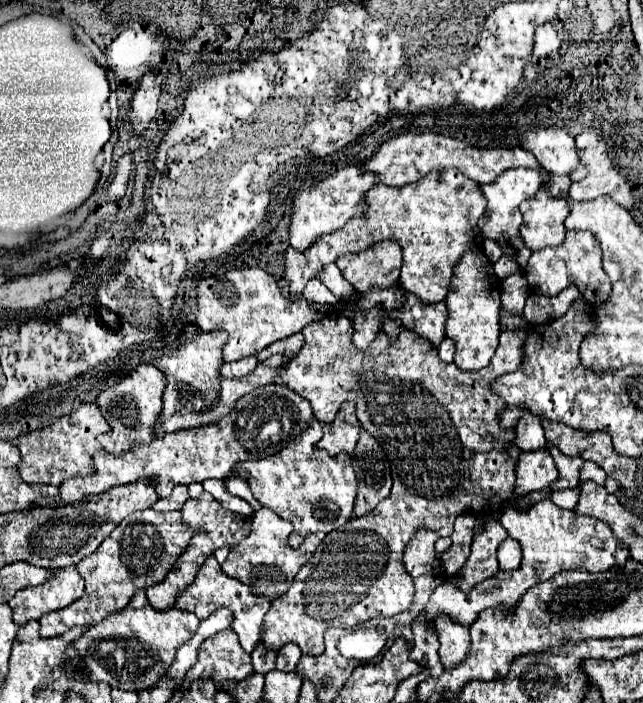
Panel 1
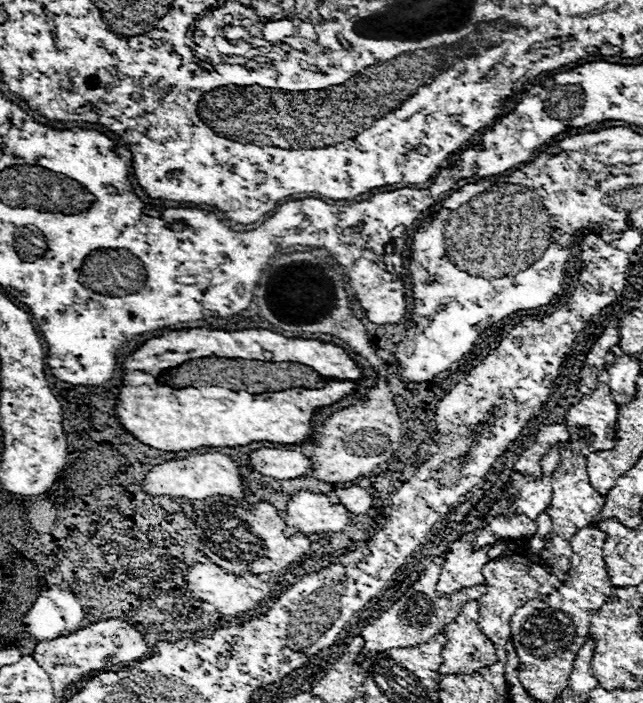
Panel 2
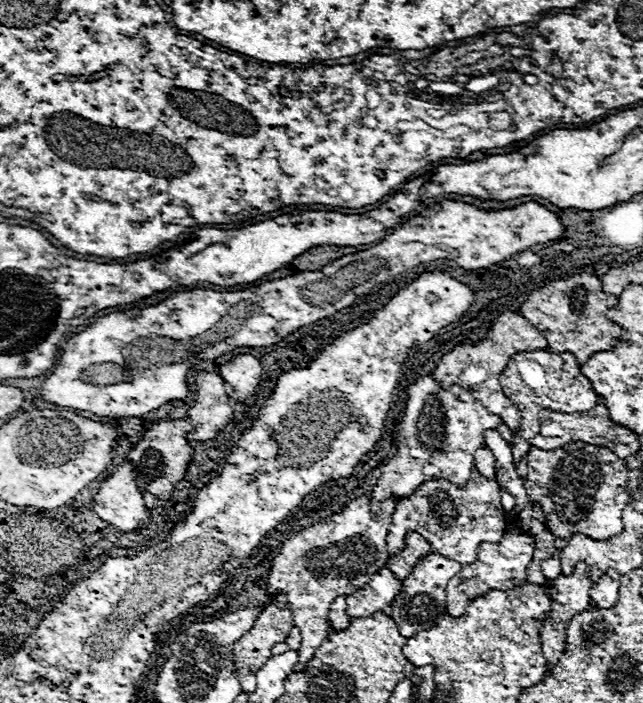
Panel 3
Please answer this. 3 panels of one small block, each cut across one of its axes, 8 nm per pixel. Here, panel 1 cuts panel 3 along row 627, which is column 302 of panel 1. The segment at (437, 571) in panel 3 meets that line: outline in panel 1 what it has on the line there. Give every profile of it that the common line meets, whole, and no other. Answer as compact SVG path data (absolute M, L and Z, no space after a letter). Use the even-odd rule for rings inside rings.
M266 384L242 396L234 410L218 422L156 438L152 444L140 444L122 456L98 452L94 456L96 474L92 478L64 480L64 484L58 488L58 498L40 498L36 500L36 506L78 502L82 498L102 494L108 488L130 484L140 478L154 478L158 496L166 498L176 484L188 486L192 482L204 482L206 478L226 478L232 466L238 462L258 460L280 452L284 444L290 444L300 432L304 432L304 428L308 428L308 420L312 418L312 406L300 394L290 392L290 388L284 384Z

